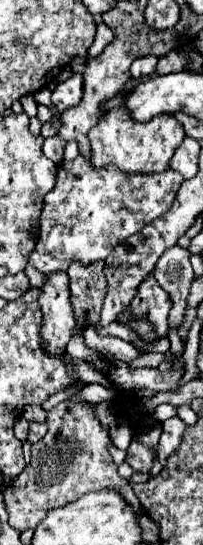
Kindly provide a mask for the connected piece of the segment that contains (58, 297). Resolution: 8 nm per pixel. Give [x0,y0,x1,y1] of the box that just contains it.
[39,273,75,357]

